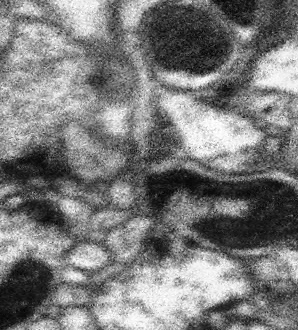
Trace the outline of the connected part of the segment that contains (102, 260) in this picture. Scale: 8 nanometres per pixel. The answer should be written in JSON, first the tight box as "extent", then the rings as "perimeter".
{"extent":[62,241,114,273],"perimeter":[[[91,241],[76,243],[62,259],[65,266],[74,266],[88,273],[96,271],[110,264],[114,256],[104,244],[97,244]]]}

